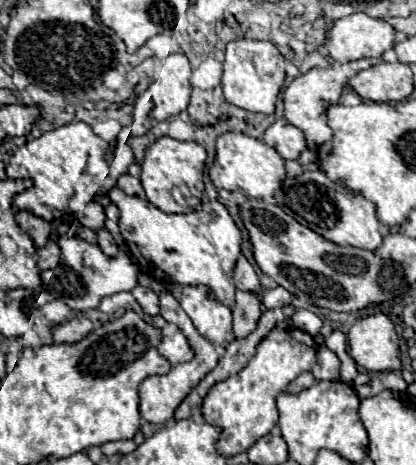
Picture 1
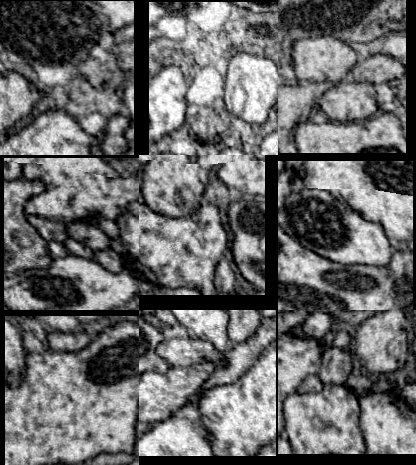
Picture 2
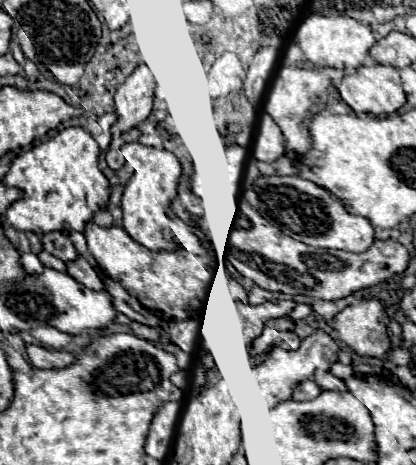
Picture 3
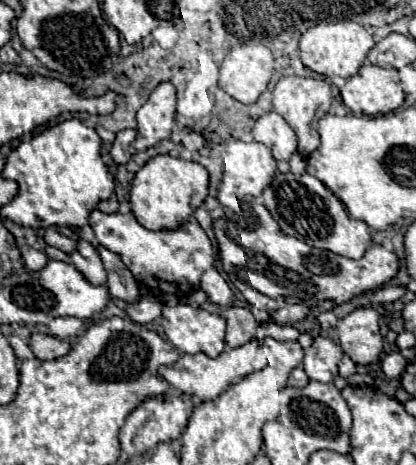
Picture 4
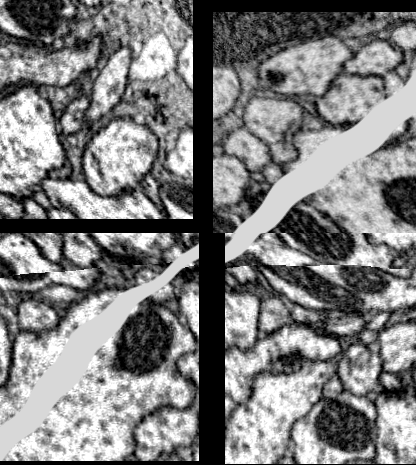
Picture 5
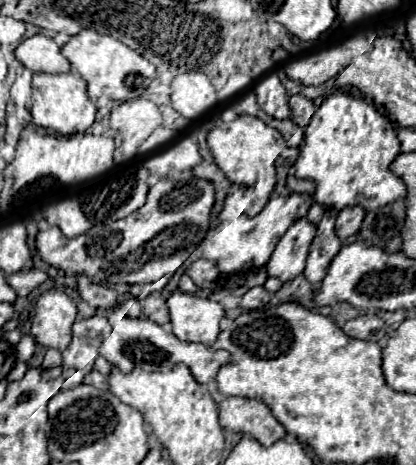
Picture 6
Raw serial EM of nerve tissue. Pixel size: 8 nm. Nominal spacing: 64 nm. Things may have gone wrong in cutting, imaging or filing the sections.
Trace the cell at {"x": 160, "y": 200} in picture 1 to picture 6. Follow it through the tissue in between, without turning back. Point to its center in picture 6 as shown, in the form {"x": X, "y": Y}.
{"x": 249, "y": 151}

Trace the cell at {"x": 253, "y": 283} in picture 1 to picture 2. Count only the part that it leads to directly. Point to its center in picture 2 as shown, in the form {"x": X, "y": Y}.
{"x": 226, "y": 280}

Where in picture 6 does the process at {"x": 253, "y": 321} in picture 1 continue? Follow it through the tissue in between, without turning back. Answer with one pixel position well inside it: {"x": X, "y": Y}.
{"x": 155, "y": 309}

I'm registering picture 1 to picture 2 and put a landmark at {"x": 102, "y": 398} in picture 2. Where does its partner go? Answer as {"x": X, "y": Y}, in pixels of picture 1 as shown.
{"x": 100, "y": 387}

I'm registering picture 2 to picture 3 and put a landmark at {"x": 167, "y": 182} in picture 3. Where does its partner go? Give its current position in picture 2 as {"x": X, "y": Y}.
{"x": 204, "y": 171}

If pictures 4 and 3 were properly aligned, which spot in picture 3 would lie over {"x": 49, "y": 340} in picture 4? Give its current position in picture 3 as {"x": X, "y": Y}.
{"x": 42, "y": 348}

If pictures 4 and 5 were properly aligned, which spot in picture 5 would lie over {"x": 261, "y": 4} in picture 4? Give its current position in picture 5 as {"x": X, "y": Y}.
{"x": 231, "y": 26}

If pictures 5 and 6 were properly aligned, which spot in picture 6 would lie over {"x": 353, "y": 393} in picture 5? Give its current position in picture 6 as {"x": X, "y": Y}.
{"x": 74, "y": 389}

